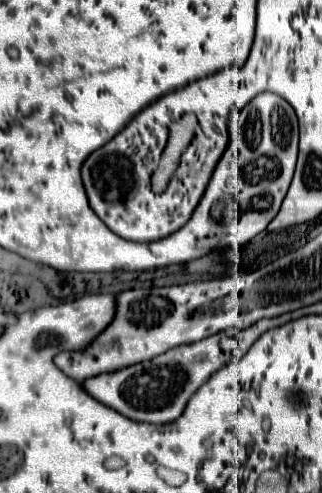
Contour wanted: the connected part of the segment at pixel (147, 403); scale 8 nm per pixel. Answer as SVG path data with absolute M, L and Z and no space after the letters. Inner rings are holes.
M213 335L203 341L181 345L169 349L163 355L157 355L149 361L117 369L113 373L101 373L83 383L83 387L101 403L113 407L121 415L133 421L145 423L171 423L175 421L191 395L223 365L231 361L231 351L221 349L221 337Z

